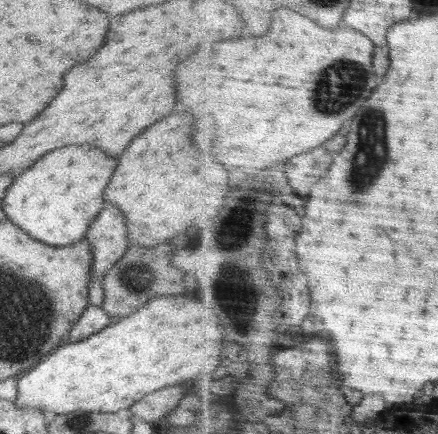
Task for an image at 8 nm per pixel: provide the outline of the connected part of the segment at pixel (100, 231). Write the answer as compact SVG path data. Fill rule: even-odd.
M105 205L99 211L99 215L89 226L85 239L90 243L92 251L92 279L105 275L131 244L123 215L115 205Z

